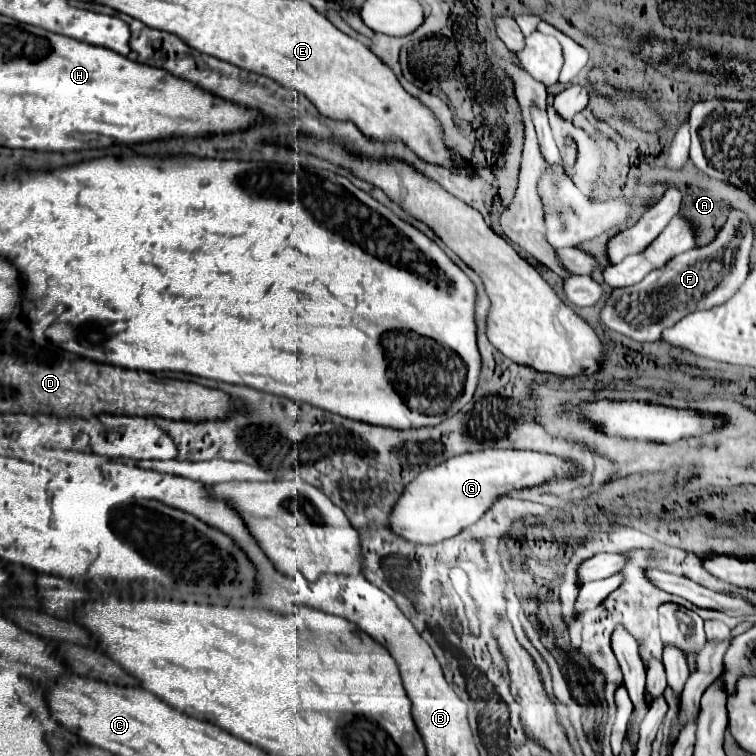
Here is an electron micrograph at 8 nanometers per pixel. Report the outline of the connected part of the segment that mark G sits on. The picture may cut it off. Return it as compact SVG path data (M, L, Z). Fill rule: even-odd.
M480 450L480 452L470 452L470 454L460 454L454 458L448 458L440 466L434 466L430 470L420 472L404 490L400 500L396 502L392 514L390 514L390 530L396 532L398 536L416 542L416 544L436 544L442 542L450 536L456 536L460 530L472 526L478 522L486 510L496 502L496 498L508 494L510 490L522 490L530 486L542 486L558 478L576 478L580 474L580 468L554 454L542 454L534 450Z

